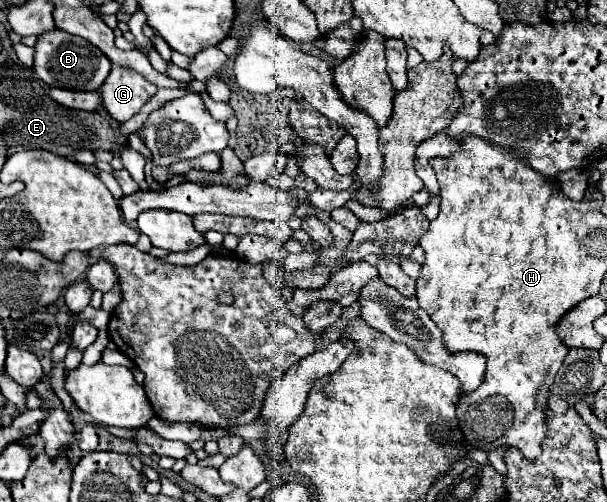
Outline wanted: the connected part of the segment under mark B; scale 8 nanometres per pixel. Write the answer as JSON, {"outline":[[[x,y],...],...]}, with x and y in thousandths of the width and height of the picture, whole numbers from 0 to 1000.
{"outline":[[[100,58],[64,70],[54,98],[58,98],[54,141],[61,145],[61,153],[71,165],[77,165],[84,173],[117,177],[117,181],[160,181],[183,141],[180,118],[173,118],[173,110],[166,110],[166,102],[160,102],[160,94],[153,94],[150,86],[140,86],[140,78],[114,70]]]}

